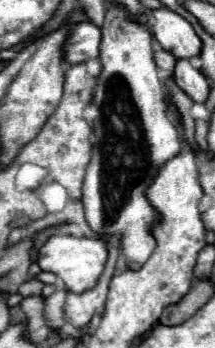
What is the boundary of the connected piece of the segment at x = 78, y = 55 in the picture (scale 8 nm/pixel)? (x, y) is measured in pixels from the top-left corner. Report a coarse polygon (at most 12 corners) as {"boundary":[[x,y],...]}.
{"boundary":[[73,24],[65,62],[79,64],[99,54],[101,30]]}

